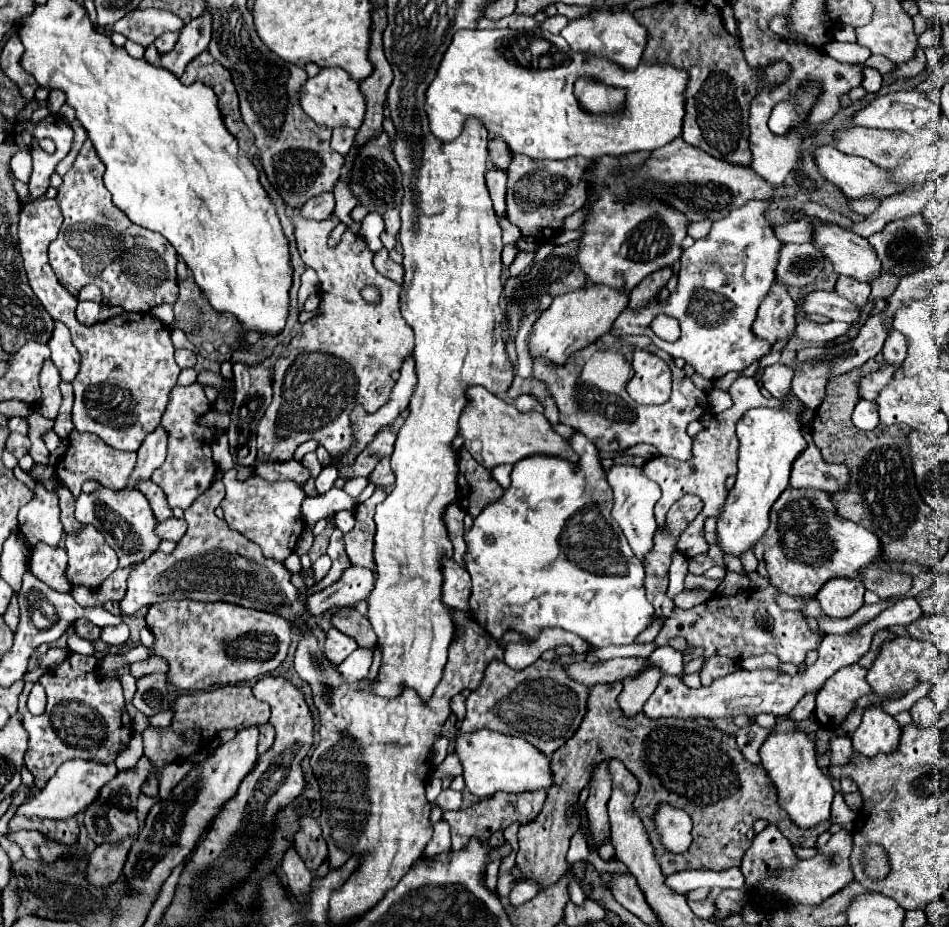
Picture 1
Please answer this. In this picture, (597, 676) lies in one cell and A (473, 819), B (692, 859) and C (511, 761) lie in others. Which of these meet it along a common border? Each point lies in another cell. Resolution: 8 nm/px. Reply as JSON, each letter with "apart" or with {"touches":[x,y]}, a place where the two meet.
{"A":"apart","B":{"touches":[605,683]},"C":"apart"}

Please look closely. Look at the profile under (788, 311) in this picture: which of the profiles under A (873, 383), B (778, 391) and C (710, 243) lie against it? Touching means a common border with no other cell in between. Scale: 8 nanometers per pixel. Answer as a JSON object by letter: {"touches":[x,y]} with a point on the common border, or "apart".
{"A":"apart","B":"apart","C":{"touches":[756,317]}}

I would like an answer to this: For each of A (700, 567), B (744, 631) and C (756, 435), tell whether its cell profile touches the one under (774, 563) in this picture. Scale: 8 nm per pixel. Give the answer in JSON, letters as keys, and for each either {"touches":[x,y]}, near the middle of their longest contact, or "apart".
{"A":"apart","B":{"touches":[777,587]},"C":{"touches":[768,516]}}

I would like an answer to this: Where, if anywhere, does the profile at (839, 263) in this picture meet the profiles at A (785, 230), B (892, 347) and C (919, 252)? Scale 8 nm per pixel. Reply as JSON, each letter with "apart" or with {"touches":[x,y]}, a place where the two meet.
{"A":{"touches":[814,230]},"B":"apart","C":{"touches":[875,253]}}

